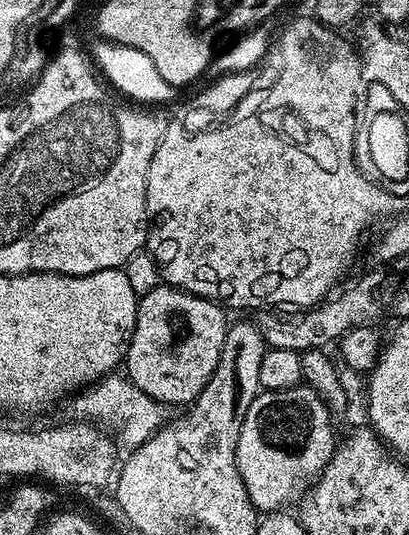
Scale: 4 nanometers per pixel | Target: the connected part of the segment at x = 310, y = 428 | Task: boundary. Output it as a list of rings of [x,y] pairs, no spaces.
[[[300,385],[280,391],[260,390],[243,418],[235,454],[241,481],[245,481],[245,489],[256,511],[260,513],[281,511],[298,504],[307,493],[308,485],[318,479],[331,459],[331,454],[335,452],[337,438],[335,439],[331,422],[333,422],[331,411],[325,405],[323,398],[311,387]]]

